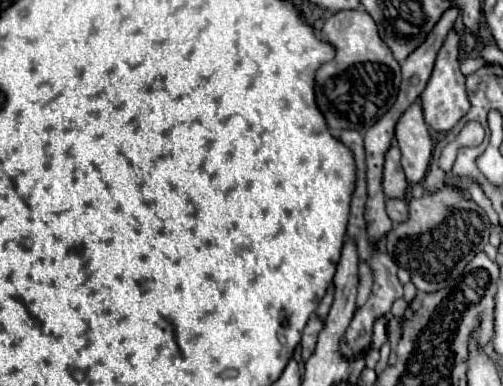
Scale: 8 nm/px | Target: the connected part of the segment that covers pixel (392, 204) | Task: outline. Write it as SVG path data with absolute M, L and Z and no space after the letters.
M387 199L387 213L393 223L405 223L409 219L409 207L399 199Z

